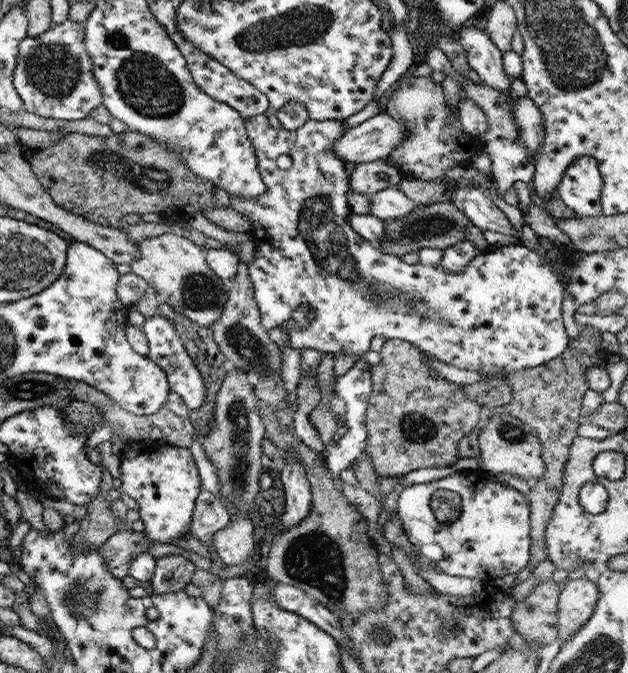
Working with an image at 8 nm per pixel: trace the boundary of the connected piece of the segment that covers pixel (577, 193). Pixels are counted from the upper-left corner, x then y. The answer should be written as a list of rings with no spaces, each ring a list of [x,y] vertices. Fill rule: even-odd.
[[[580,156],[568,167],[555,189],[555,196],[564,202],[564,206],[574,210],[578,217],[602,214],[600,197],[603,181],[598,162],[592,156]]]

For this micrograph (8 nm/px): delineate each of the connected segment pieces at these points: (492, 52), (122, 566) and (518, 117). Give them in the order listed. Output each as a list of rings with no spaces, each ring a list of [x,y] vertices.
[[[463,26],[459,29],[460,44],[466,51],[468,65],[488,86],[498,89],[501,94],[507,94],[512,79],[504,73],[500,51],[488,37],[485,30],[472,26]]]
[[[142,520],[129,524],[128,531],[116,532],[99,549],[103,562],[108,564],[107,570],[116,579],[122,580],[129,575],[130,560],[135,554],[148,553],[150,541],[143,532],[146,528]]]
[[[527,98],[515,101],[513,107],[513,114],[515,114],[514,121],[520,127],[520,139],[524,141],[532,161],[536,158],[538,147],[544,139],[544,124],[542,124],[542,117],[538,108]]]

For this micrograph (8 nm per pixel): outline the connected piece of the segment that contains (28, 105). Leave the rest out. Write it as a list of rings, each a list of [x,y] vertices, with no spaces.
[[[68,17],[40,36],[25,37],[19,45],[13,83],[24,110],[56,120],[78,120],[102,105],[102,86],[94,78],[94,63],[83,44],[82,23]]]

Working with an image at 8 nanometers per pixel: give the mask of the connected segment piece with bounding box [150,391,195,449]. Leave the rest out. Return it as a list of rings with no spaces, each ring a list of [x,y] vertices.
[[[170,391],[168,402],[150,416],[150,421],[163,431],[168,444],[187,449],[192,446],[195,427],[189,418],[189,408],[178,393]]]

